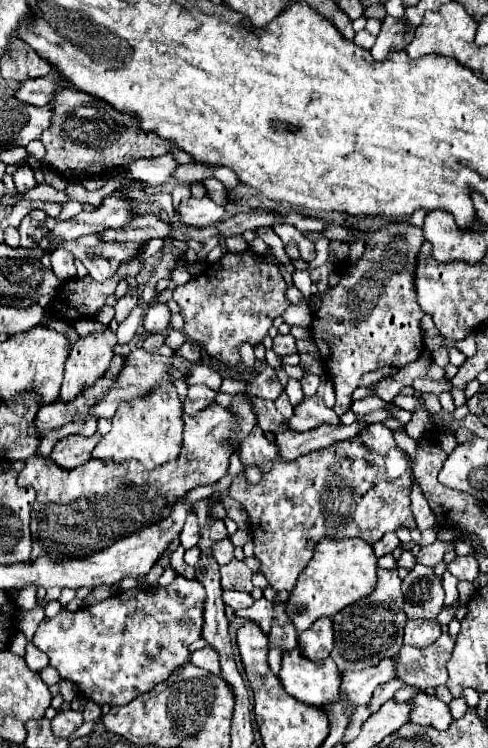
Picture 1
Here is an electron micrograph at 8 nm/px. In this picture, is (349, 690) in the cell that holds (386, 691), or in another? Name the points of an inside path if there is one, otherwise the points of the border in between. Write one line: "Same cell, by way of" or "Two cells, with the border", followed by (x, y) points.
Two cells, with the border (368, 705), (368, 703), (371, 701), (373, 692), (381, 684), (384, 684), (385, 682), (397, 678)

